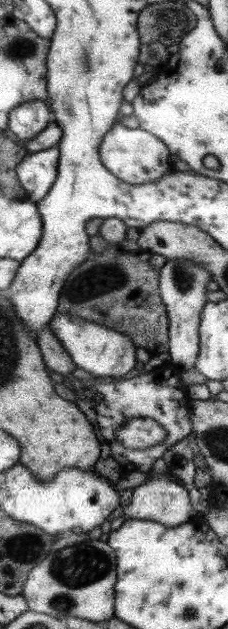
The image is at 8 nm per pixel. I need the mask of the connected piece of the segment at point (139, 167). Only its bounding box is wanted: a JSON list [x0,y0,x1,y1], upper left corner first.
[98,123,171,184]

